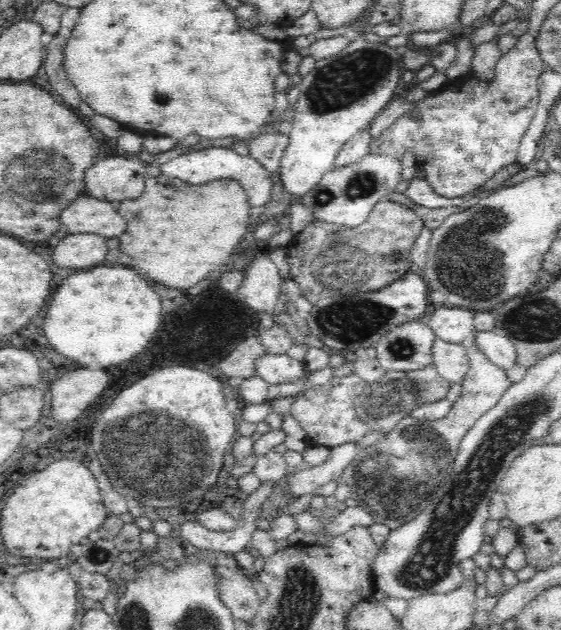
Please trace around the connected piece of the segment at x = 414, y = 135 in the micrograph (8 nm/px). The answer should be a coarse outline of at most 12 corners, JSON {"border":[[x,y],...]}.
{"border":[[527,31],[492,81],[416,102],[370,154],[413,152],[438,195],[516,162],[544,62]]}

